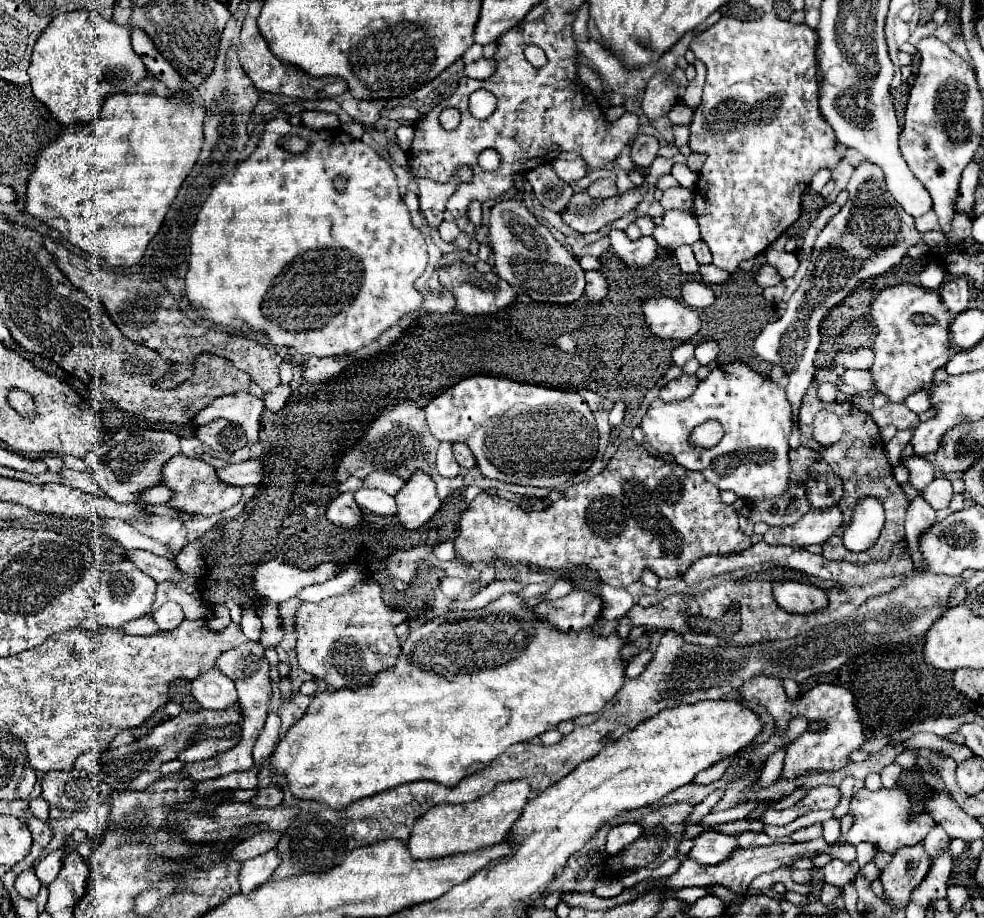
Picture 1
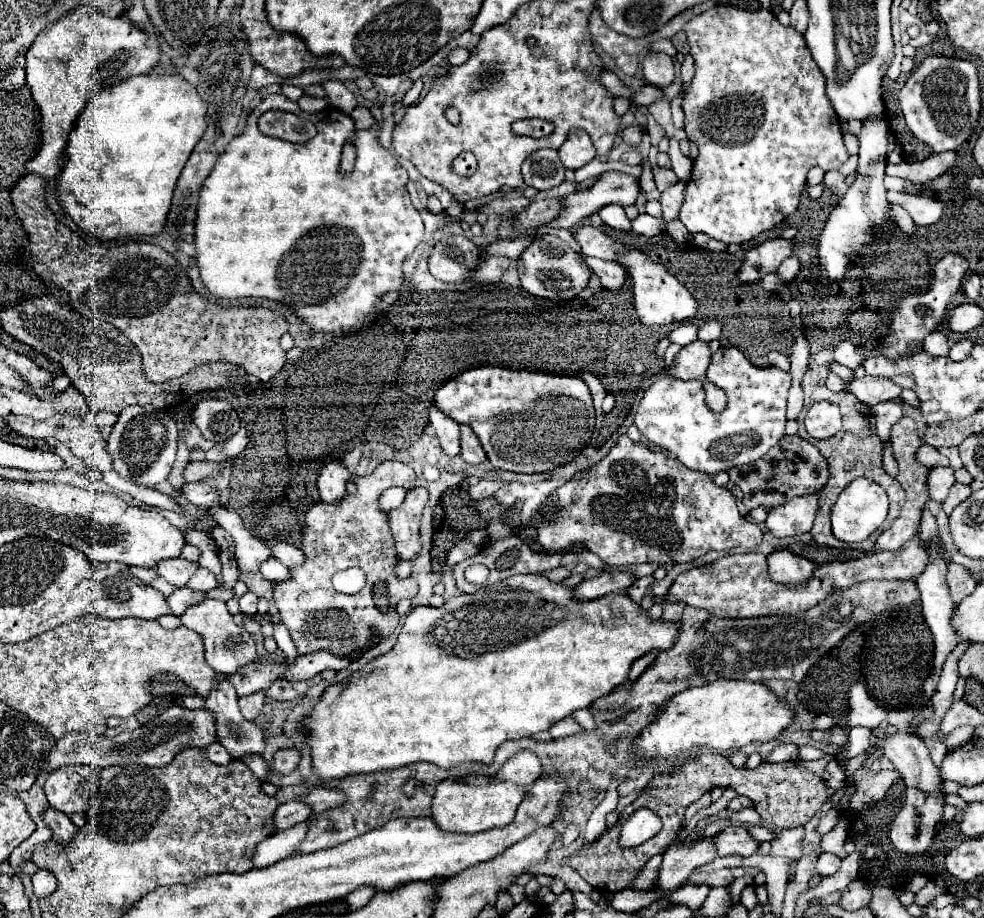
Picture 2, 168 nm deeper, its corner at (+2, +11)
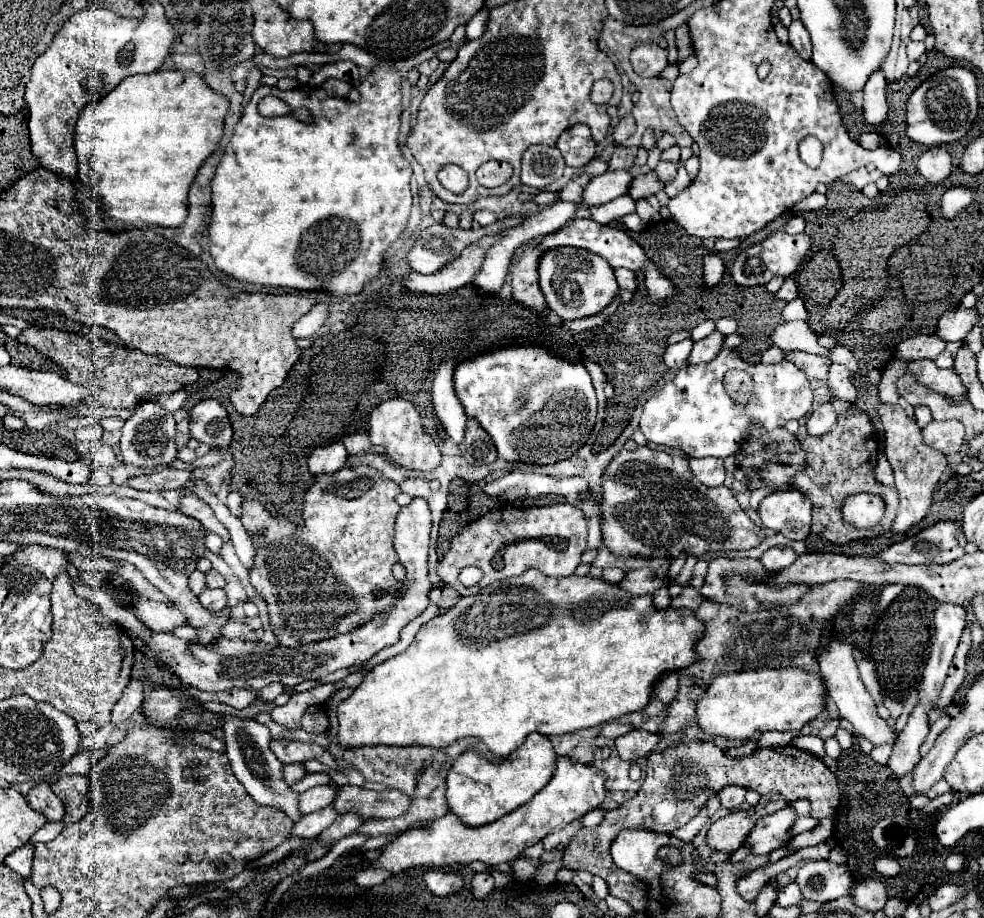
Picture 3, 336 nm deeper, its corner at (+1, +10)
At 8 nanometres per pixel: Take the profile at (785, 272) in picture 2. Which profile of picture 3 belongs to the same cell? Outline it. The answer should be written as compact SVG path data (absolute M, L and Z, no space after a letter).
M786 278L786 282L782 284L782 288L774 294L776 300L780 302L792 302L796 296L798 296L798 288L796 288L796 282L792 278Z

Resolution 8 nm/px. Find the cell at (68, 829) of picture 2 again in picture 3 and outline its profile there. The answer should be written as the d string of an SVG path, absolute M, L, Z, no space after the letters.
M40 782L36 784L34 788L30 788L28 792L28 804L34 808L34 810L42 810L42 814L54 822L54 820L62 820L64 816L64 804L62 800L52 792L50 784L48 782Z

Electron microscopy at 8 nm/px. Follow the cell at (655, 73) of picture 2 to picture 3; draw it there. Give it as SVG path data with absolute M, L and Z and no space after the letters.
M642 42L634 46L630 54L630 62L640 76L652 78L658 76L668 66L668 52L654 42Z

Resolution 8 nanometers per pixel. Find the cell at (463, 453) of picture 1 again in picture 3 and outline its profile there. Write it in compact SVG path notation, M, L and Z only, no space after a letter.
M468 420L468 428L464 434L464 440L458 444L462 456L470 462L470 464L490 464L498 458L496 454L496 446L490 440L490 436L486 436L486 430L480 428L480 424L476 420Z

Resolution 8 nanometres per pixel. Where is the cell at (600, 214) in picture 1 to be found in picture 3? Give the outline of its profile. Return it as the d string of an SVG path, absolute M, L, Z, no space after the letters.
M496 234L494 238L482 238L454 258L454 262L448 262L442 270L422 276L418 272L408 272L402 278L402 288L406 292L418 292L418 294L448 294L450 290L456 290L460 286L466 286L472 282L474 274L478 272L478 266L482 266L482 258L486 250L500 238L502 234Z

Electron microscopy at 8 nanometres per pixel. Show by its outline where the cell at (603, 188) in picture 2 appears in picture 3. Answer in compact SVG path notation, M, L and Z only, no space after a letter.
M648 172L648 174L644 174L644 176L634 178L628 194L630 194L634 200L638 200L638 198L646 198L648 194L656 194L656 192L660 192L660 190L664 190L664 184L658 182L658 176L656 176L654 172Z

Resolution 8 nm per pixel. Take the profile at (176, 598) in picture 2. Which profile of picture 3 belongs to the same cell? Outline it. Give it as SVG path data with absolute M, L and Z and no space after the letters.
M204 590L200 594L200 604L208 610L224 610L228 606L228 598L224 590Z

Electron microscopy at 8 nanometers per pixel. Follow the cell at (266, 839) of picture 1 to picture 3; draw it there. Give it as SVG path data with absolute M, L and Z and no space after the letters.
M324 784L324 786L310 788L300 796L300 810L302 810L302 814L322 810L334 802L334 796L336 796L336 786Z

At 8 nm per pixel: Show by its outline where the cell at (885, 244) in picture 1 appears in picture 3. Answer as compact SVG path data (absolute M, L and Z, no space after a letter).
M876 70L876 74L870 74L864 86L864 118L866 122L878 126L886 116L886 76L882 70Z

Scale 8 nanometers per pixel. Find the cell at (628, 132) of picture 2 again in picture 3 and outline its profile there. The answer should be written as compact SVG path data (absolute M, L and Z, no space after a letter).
M624 116L620 118L620 122L614 126L614 132L612 132L612 138L616 144L622 144L626 138L630 138L636 130L636 124L634 124L634 118L632 116Z

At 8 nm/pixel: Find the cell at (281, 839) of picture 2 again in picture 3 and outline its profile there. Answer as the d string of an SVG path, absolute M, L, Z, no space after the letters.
M326 806L318 812L306 814L300 822L294 824L290 838L304 838L304 840L314 840L322 830L326 830L334 820L336 820L336 810L334 806Z

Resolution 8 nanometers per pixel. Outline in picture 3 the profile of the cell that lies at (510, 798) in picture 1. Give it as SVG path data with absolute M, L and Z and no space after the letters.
M528 734L526 742L516 748L510 758L502 762L490 762L476 750L462 752L446 778L446 800L450 812L454 812L468 826L484 826L488 822L498 820L500 816L516 810L524 802L528 802L538 790L550 782L554 776L556 752L552 748L550 738L542 734Z

